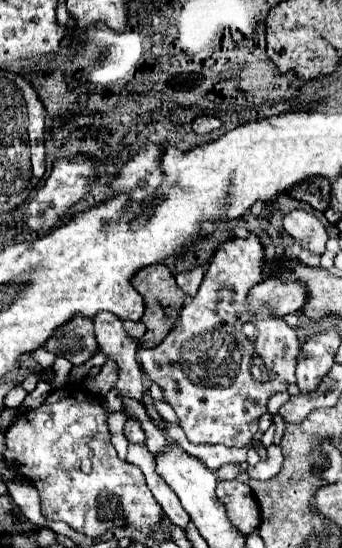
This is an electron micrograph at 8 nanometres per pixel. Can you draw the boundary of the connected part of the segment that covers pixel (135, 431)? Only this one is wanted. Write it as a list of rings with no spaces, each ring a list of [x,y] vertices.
[[[127,418],[127,424],[125,424],[125,436],[129,442],[143,442],[145,440],[145,434],[139,426],[139,422],[135,422],[133,418]]]

